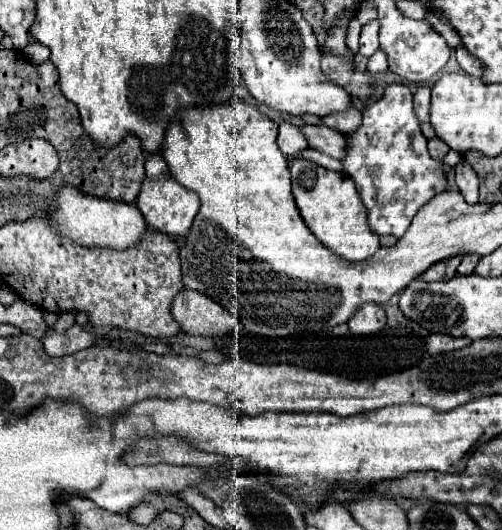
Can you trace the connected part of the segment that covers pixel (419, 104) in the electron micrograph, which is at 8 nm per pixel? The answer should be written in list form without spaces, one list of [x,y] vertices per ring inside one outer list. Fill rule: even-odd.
[[[419,87],[413,97],[413,109],[419,121],[429,121],[429,103],[431,103],[431,89]]]

